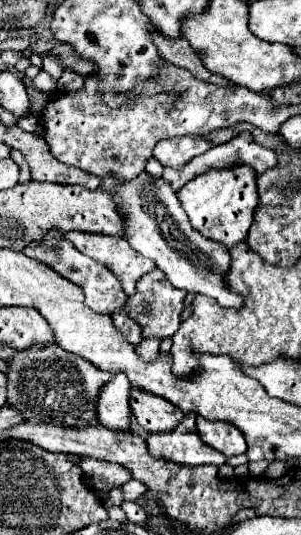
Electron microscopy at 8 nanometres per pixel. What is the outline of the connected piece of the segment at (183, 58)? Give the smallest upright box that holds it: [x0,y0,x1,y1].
[152,29,230,85]

